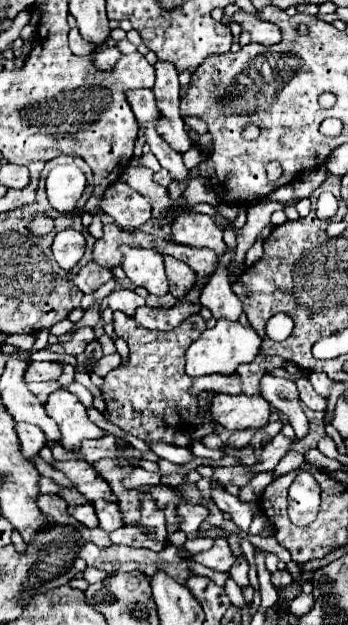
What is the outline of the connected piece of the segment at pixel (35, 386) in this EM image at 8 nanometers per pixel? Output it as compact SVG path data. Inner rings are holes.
M46 381L46 383L30 383L28 385L28 389L34 393L34 397L38 397L38 401L40 403L46 403L46 399L48 399L48 395L52 393L52 391L56 391L60 385L56 383L56 381Z

